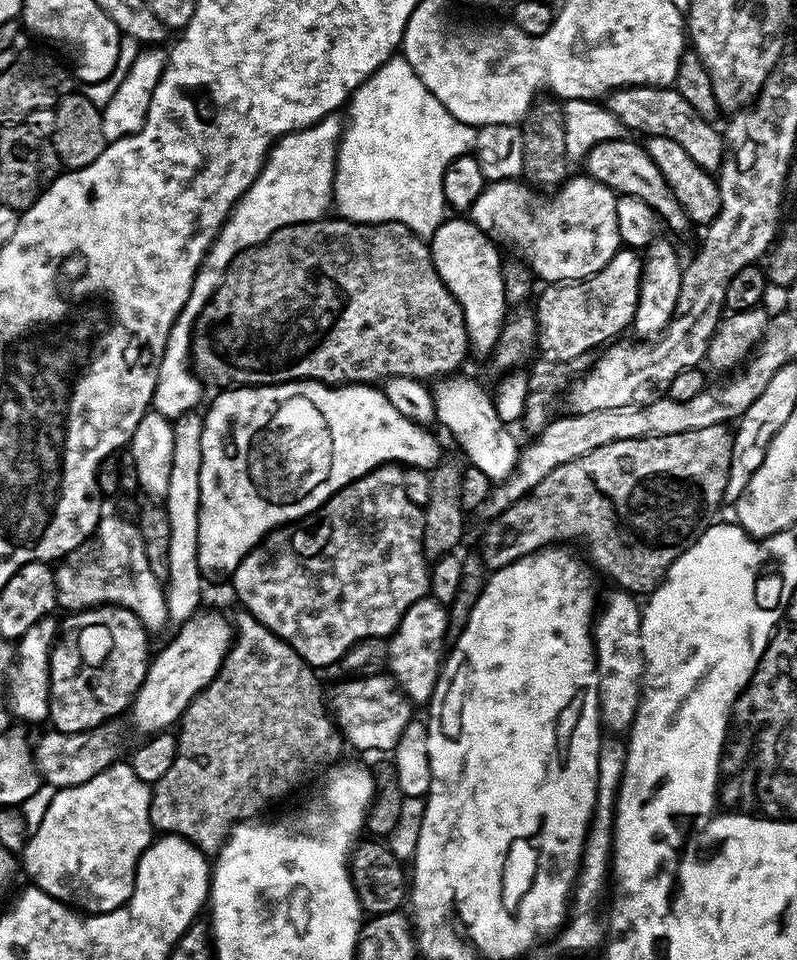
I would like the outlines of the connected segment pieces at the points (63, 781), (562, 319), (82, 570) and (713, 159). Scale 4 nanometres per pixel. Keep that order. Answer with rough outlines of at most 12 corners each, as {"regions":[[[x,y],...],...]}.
{"regions":[[[115,723],[35,741],[41,781],[57,790],[117,763]],[[641,253],[598,274],[545,283],[534,303],[539,355],[557,362],[627,333]],[[105,515],[55,565],[65,613],[115,606],[169,623],[139,527]],[[670,86],[617,88],[625,129],[677,142],[717,173],[723,133]]]}

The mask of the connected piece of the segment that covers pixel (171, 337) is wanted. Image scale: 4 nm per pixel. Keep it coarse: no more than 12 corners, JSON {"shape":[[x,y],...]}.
{"shape":[[341,117],[287,132],[232,208],[168,335],[151,411],[201,407],[192,330],[239,252],[333,203]]}

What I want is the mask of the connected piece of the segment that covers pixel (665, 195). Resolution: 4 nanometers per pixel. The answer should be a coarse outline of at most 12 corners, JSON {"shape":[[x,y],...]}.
{"shape":[[598,142],[583,171],[653,208],[672,232],[690,228],[682,202],[643,143]]}

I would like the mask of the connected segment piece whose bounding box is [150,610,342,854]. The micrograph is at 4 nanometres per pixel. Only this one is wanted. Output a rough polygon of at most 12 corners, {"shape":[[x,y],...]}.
{"shape":[[243,610],[151,785],[219,853],[340,730],[317,669]]}

